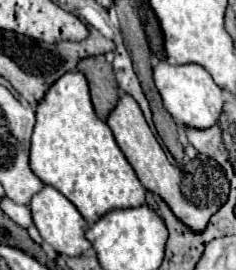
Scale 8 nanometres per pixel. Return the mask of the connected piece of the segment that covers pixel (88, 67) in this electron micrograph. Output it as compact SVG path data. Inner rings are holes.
M105 55L85 57L85 61L77 63L77 69L87 77L91 101L93 101L97 117L105 121L109 111L115 107L119 99L117 81L115 81L111 63L105 59Z

